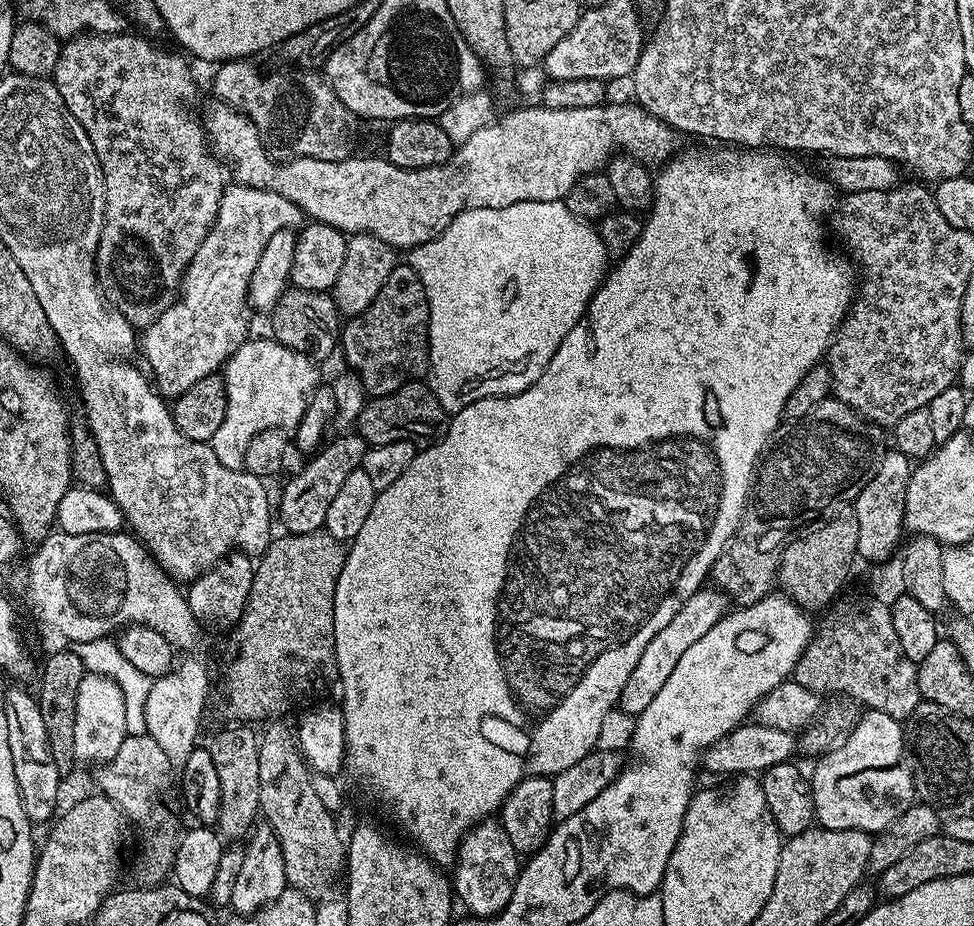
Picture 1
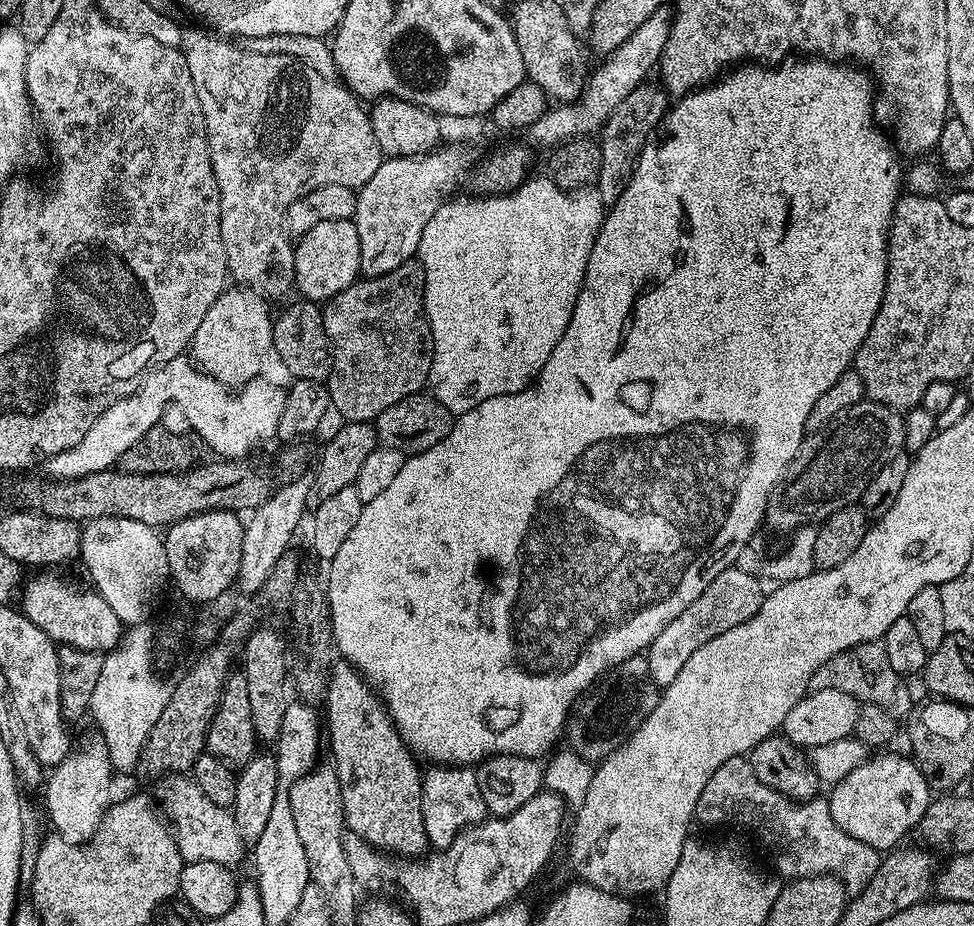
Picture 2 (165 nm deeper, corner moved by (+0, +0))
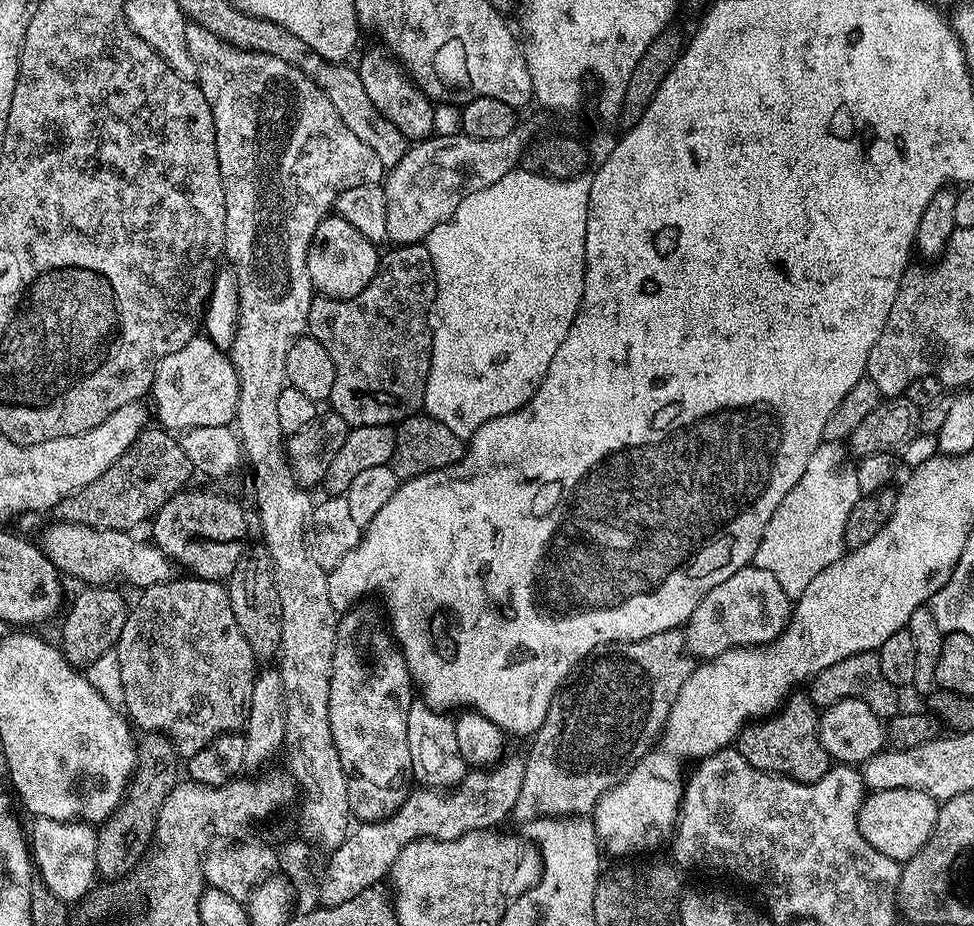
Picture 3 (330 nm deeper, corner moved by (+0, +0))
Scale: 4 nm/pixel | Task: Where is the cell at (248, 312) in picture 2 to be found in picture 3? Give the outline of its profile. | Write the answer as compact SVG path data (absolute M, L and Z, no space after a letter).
M197 334L190 342L186 342L186 346L182 346L182 350L170 354L156 367L150 401L156 407L159 427L173 434L184 434L194 427L231 425L236 419L239 393L240 383L231 355L221 350L216 341L209 340L207 335Z

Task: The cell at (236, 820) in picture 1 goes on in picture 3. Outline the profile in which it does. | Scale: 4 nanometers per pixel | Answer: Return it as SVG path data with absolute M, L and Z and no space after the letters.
M173 578L171 580L163 580L161 584L155 584L143 589L139 593L140 601L137 604L133 603L129 607L126 626L122 626L122 634L118 638L114 649L122 670L124 704L126 709L128 708L129 713L127 712L127 715L130 717L131 723L139 731L141 728L141 733L159 734L168 737L172 742L172 747L184 758L198 754L198 750L202 750L202 746L206 746L214 738L224 736L228 732L240 732L243 729L245 722L248 721L250 694L254 690L254 678L258 671L258 657L253 652L250 642L246 642L246 634L242 634L242 630L238 626L238 618L234 618L234 610L230 610L227 587L219 580L187 579L179 580L179 578Z

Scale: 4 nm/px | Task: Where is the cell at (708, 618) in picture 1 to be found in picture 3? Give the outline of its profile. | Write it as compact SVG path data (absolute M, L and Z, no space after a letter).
M755 566L743 568L738 570L738 574L730 574L726 582L714 586L714 590L710 590L710 594L698 602L698 610L694 610L683 631L684 645L688 648L689 656L706 661L731 648L770 644L788 629L793 607L793 601L783 592L778 579L769 570Z

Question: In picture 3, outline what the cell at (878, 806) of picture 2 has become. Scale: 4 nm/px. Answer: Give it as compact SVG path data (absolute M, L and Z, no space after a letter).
M899 788L882 790L865 795L864 806L860 809L860 833L874 850L886 854L886 858L907 862L926 846L938 822L940 804L922 790Z

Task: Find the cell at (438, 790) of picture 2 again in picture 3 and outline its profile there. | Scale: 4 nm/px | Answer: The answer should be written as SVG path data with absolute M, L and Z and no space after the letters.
M413 699L410 714L406 714L406 738L410 742L412 774L421 785L437 790L451 790L469 772L470 765L464 761L458 746L458 734L454 734L455 725L451 715L439 708L431 708L423 699Z

